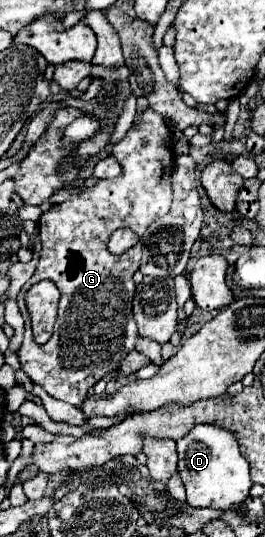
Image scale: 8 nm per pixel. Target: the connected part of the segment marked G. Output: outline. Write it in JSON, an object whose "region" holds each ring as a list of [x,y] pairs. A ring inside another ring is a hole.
{"region":[[[147,106],[139,120],[133,122],[133,126],[127,130],[127,134],[113,144],[113,156],[119,160],[123,166],[123,176],[115,180],[99,180],[93,188],[83,190],[81,194],[73,196],[71,200],[65,200],[61,204],[55,204],[51,210],[41,214],[41,256],[35,274],[31,280],[21,288],[17,302],[19,310],[23,314],[25,322],[23,346],[19,350],[19,362],[21,368],[27,372],[27,376],[43,386],[47,394],[51,394],[57,400],[69,402],[79,408],[79,402],[87,396],[87,390],[101,380],[105,374],[111,374],[119,368],[121,360],[135,348],[135,338],[137,338],[137,324],[131,312],[131,300],[135,294],[135,282],[133,274],[139,268],[141,262],[141,250],[143,244],[135,244],[123,254],[111,254],[107,250],[109,236],[117,228],[129,228],[133,230],[139,238],[145,234],[145,230],[161,216],[165,216],[171,208],[173,200],[173,182],[171,182],[171,172],[175,164],[175,156],[171,150],[171,130],[165,124],[163,116],[155,112],[151,106]],[[39,280],[53,280],[61,292],[59,300],[59,310],[57,310],[57,320],[55,320],[55,330],[53,336],[47,344],[37,344],[33,340],[31,332],[31,318],[25,306],[25,294],[27,290],[37,284]]]}

